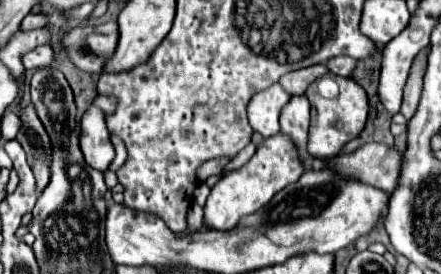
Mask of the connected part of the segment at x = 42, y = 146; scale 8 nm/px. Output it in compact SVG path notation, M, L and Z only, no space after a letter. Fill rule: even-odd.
M32 104L22 108L18 112L18 118L22 120L22 126L20 126L16 140L22 144L22 148L28 156L28 164L36 176L38 192L42 192L50 180L50 156L52 156L50 138L44 130L40 118L36 116L36 110Z

